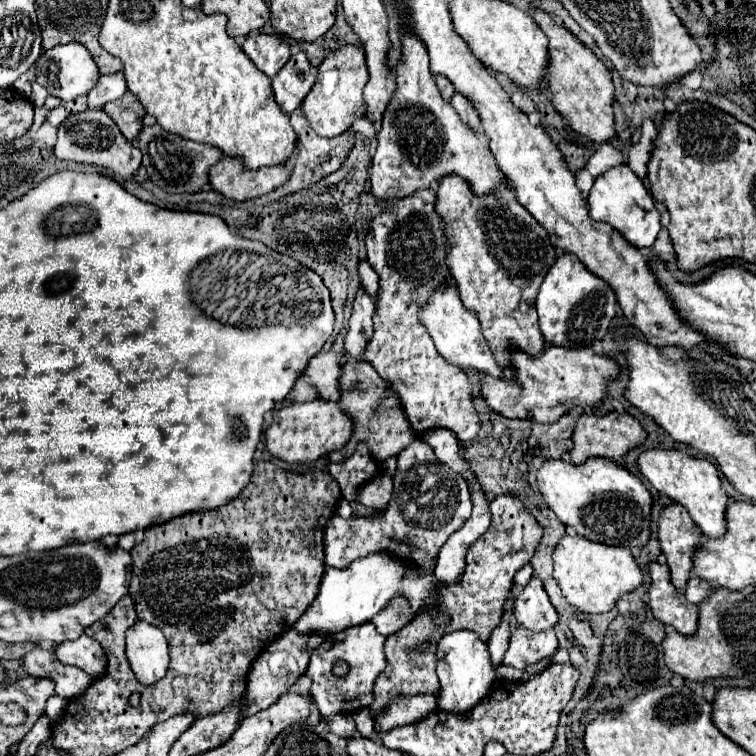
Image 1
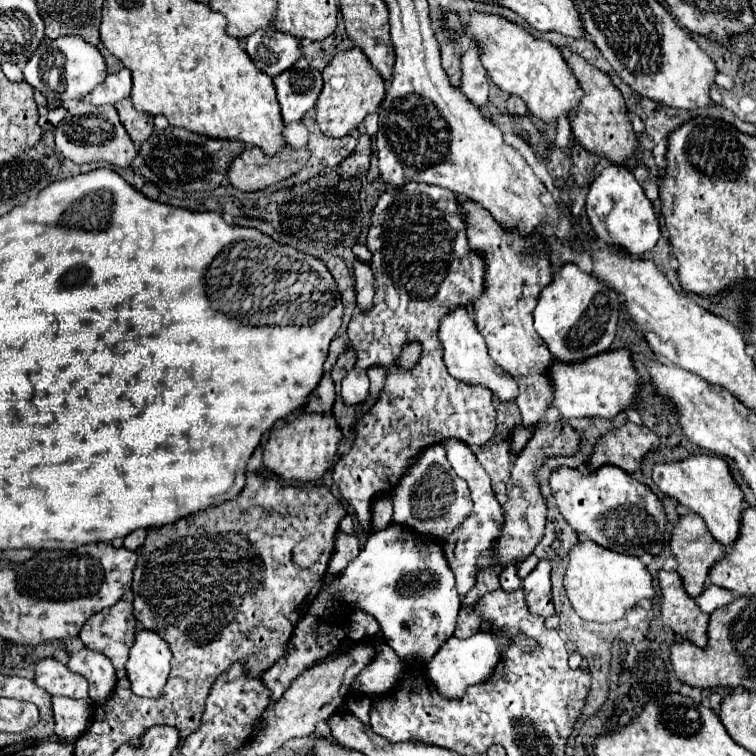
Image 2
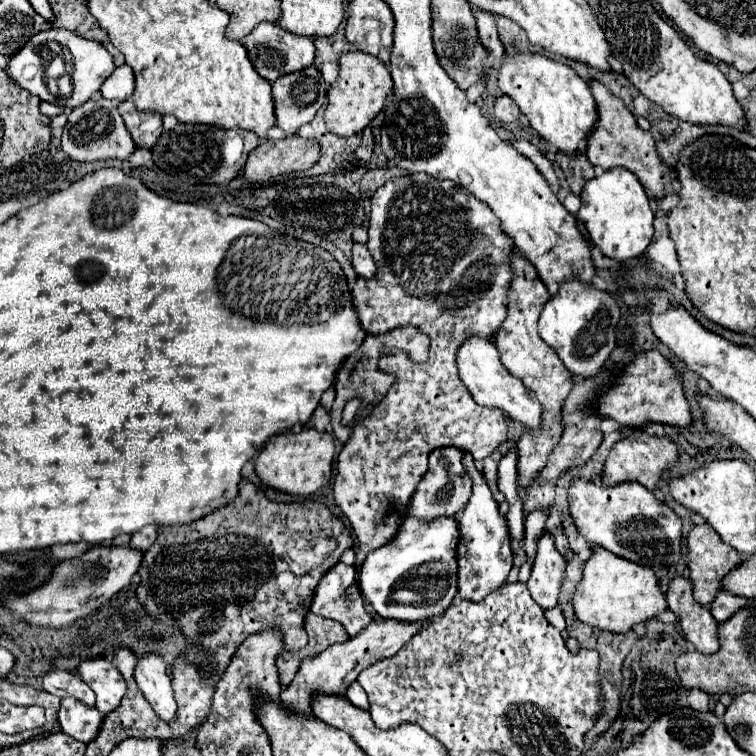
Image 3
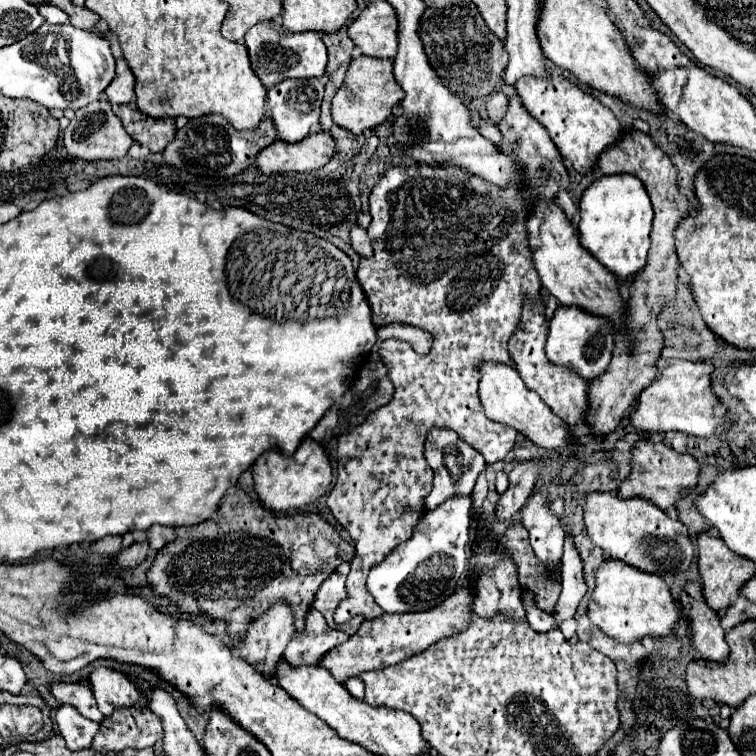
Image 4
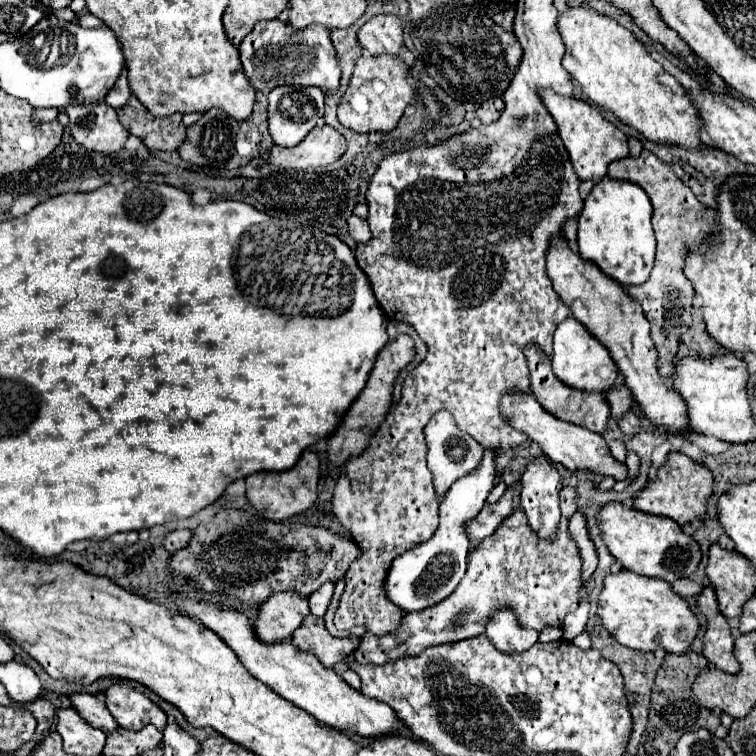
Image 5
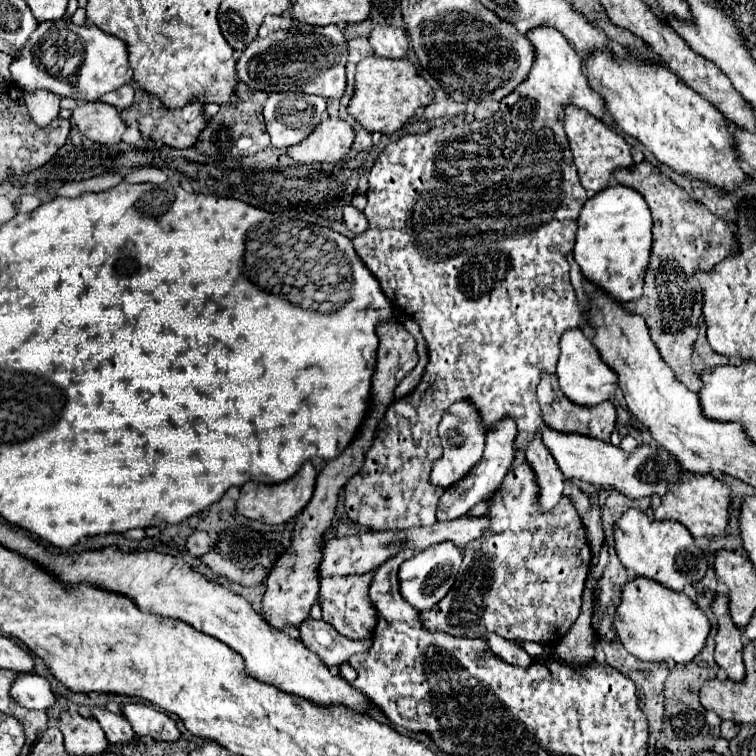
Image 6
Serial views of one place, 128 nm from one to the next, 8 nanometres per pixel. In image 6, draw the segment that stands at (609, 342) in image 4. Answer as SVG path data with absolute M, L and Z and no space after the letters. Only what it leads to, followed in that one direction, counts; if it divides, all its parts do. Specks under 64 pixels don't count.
M568 330L564 332L562 340L560 340L560 360L558 360L558 382L560 382L560 390L564 392L564 396L568 400L572 400L578 406L596 406L600 402L612 400L614 392L618 388L618 378L614 374L614 370L602 362L598 350L594 348L594 344L584 336L582 330Z

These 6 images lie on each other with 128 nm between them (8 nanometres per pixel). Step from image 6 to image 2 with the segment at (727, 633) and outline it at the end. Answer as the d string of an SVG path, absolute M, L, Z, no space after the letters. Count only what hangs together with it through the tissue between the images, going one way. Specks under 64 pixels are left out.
M660 572L660 588L664 596L662 604L662 620L688 642L706 648L708 644L708 620L694 598L690 598L684 588L678 572Z

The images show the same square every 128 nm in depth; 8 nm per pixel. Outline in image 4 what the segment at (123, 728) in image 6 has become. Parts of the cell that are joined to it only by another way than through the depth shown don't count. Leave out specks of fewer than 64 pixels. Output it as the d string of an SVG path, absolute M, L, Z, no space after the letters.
M60 682L60 684L54 684L52 686L52 694L54 694L54 698L58 702L74 706L88 720L94 720L94 722L102 722L104 720L104 714L98 710L90 686L86 686L86 684L66 684L66 682Z

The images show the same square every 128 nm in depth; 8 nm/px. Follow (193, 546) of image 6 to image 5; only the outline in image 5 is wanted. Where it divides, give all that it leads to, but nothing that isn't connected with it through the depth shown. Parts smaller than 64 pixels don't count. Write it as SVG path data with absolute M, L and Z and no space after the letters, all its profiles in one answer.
M182 528L182 530L174 530L174 532L170 532L170 534L166 536L164 548L166 548L170 554L174 554L174 552L186 548L188 542L190 542L190 530L188 530L188 528Z

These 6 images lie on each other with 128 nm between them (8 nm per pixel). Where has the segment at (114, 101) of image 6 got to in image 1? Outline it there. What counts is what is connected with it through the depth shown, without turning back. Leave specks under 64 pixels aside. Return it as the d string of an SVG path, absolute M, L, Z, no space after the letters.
M122 72L102 76L98 80L96 88L92 88L88 92L88 108L102 108L106 102L122 98L126 90L128 88L126 88L126 80L124 80Z

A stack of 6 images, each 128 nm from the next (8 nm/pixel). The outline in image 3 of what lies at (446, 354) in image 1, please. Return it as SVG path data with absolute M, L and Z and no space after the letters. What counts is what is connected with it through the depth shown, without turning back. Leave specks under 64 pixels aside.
M480 338L466 340L466 344L462 344L462 348L458 352L458 370L460 370L462 382L466 384L472 398L480 406L498 408L510 420L516 420L530 430L538 430L542 426L542 406L540 406L540 402L518 378L514 378L504 368L504 364L500 362L500 354L498 354L498 350L492 342L486 342L486 340L480 340Z

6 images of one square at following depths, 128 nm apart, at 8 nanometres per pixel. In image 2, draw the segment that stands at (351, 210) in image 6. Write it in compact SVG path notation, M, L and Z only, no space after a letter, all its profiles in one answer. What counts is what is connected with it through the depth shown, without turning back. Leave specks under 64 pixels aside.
M354 260L354 280L356 280L356 292L358 292L358 306L364 310L372 308L374 276L368 262Z

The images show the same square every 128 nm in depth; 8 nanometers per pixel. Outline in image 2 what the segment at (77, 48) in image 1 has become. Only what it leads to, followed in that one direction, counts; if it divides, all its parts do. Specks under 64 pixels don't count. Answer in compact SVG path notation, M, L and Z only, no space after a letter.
M60 36L56 40L44 38L36 52L30 56L30 60L22 68L24 80L42 92L46 98L56 100L72 100L88 96L98 84L106 78L106 62L100 50L88 42L84 42L80 36Z

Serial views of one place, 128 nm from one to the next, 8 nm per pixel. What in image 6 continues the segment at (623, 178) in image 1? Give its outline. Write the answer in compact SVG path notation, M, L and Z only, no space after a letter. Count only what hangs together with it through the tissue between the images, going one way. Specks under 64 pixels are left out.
M620 184L592 196L580 216L574 244L574 260L582 276L606 292L618 304L638 300L642 294L648 252L652 250L652 216L642 196Z

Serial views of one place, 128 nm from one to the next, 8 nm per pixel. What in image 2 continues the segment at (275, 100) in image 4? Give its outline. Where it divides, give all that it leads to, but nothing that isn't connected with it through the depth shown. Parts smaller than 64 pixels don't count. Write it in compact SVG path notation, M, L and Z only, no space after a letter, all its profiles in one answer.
M300 58L296 66L274 78L274 88L284 124L298 122L316 104L322 92L322 74L314 70L306 58Z

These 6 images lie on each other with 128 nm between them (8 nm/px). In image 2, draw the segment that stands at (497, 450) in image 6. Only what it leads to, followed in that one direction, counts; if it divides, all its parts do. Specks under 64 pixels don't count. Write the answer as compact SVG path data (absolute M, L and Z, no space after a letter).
M392 522L368 538L356 560L314 600L310 612L334 618L340 606L372 614L386 634L390 648L400 660L412 664L412 660L430 662L436 650L454 634L460 596L444 558L442 542L430 536L416 536L410 528Z

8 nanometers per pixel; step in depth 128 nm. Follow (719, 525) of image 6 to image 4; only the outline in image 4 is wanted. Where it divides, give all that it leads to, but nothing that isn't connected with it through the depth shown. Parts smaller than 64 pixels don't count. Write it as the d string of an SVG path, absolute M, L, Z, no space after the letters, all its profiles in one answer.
M640 440L636 442L632 450L632 474L626 478L618 490L620 498L644 498L658 506L660 510L676 508L680 498L688 494L698 484L698 472L700 464L690 454L680 454L664 444L656 444L652 440Z

